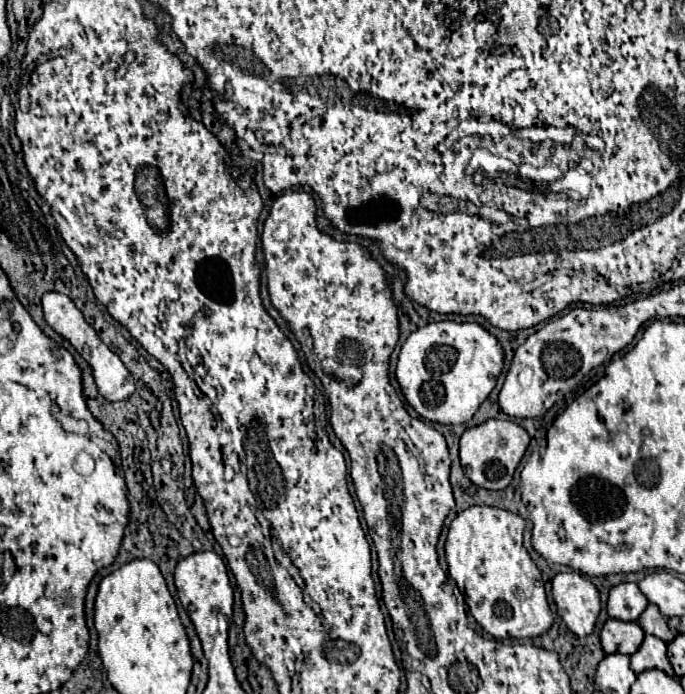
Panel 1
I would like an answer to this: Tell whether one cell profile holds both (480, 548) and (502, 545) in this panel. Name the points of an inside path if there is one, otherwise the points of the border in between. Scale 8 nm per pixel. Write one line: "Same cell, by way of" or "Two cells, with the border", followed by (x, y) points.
Same cell, by way of (494, 541)

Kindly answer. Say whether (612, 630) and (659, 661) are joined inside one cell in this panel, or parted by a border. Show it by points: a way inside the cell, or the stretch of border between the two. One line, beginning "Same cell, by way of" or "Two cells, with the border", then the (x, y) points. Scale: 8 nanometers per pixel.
Two cells, with the border (630, 656), (633, 655), (633, 653), (637, 652), (637, 649), (639, 649), (640, 644), (643, 643), (643, 639), (646, 634)

